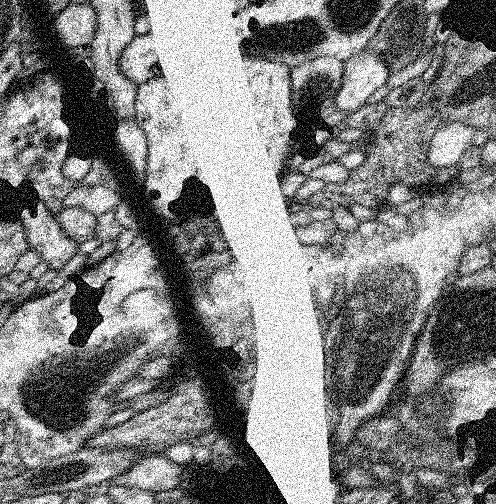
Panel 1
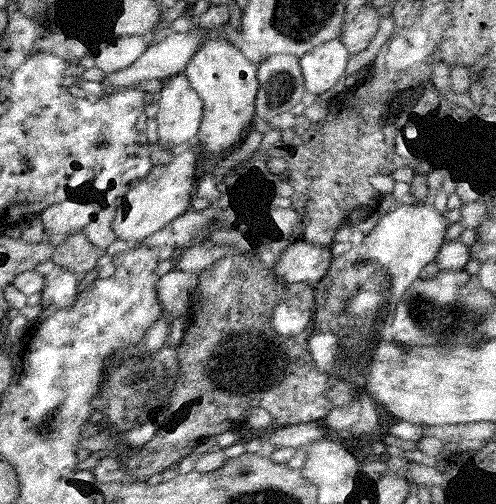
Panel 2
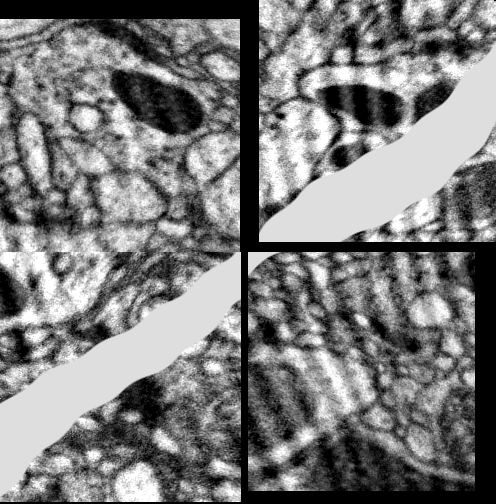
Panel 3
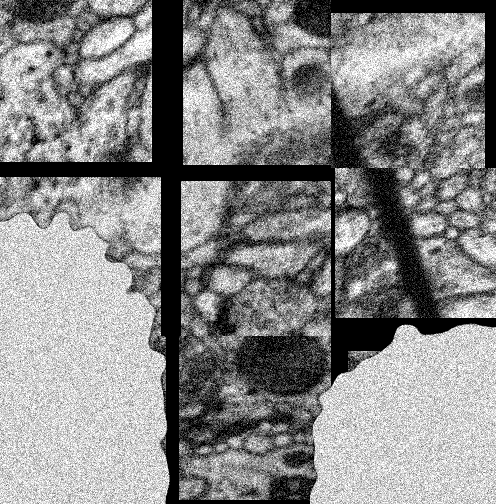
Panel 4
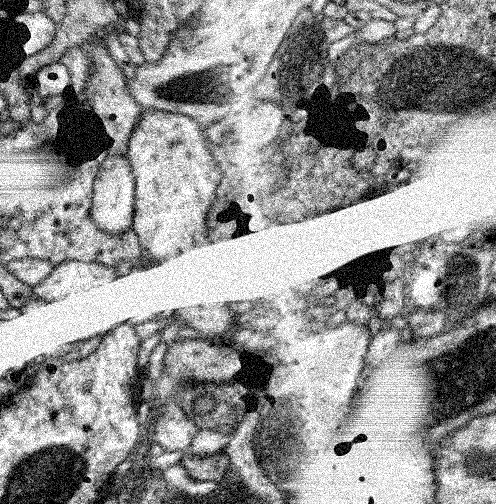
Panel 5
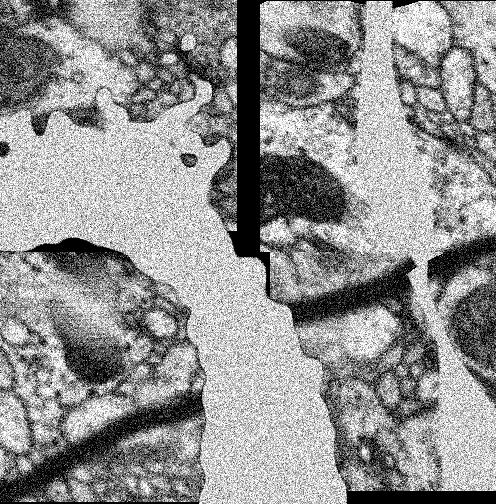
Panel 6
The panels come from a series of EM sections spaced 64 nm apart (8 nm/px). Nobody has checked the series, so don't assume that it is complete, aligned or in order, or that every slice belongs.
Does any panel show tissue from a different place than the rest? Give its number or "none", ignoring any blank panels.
none

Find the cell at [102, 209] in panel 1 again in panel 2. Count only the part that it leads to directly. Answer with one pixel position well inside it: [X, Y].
[72, 215]

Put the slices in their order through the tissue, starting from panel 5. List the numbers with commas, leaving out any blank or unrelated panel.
5, 6, 3, 1, 2, 4

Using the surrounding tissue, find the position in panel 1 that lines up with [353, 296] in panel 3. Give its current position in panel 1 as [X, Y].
[381, 176]

